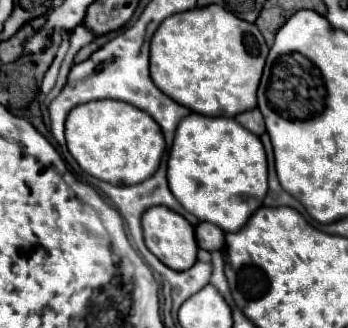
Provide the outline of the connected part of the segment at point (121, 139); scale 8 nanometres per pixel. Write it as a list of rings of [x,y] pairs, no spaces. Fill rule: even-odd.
[[[97,100],[73,108],[65,122],[65,138],[71,156],[85,172],[117,186],[137,184],[153,176],[165,152],[161,126],[147,112],[117,100]]]

